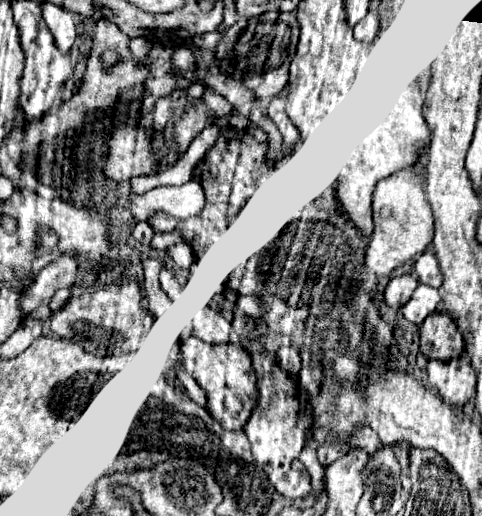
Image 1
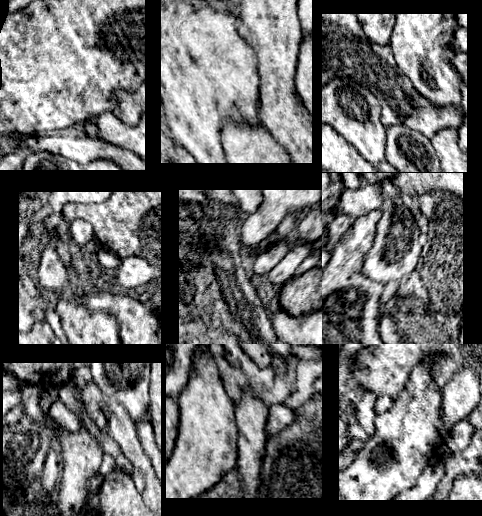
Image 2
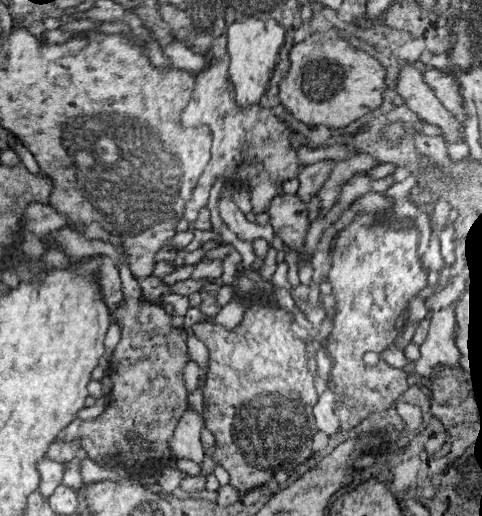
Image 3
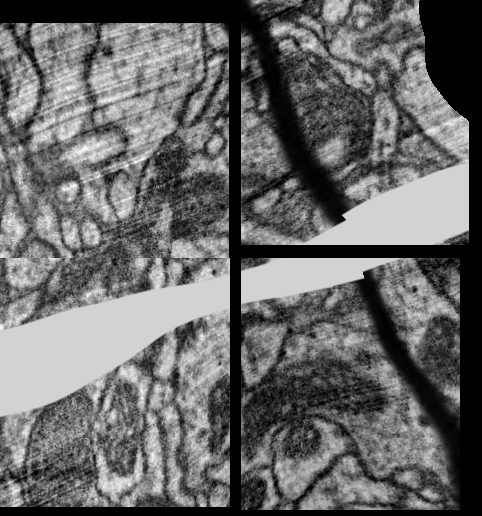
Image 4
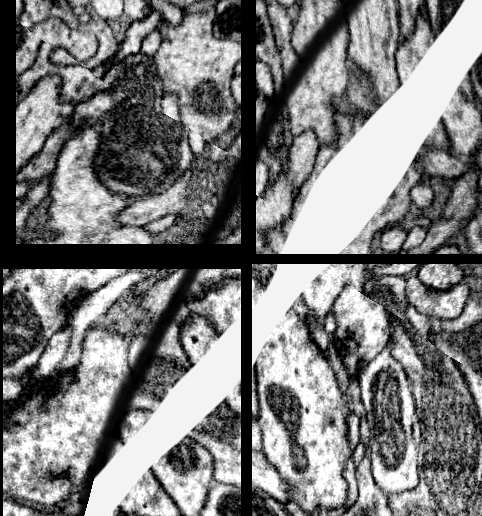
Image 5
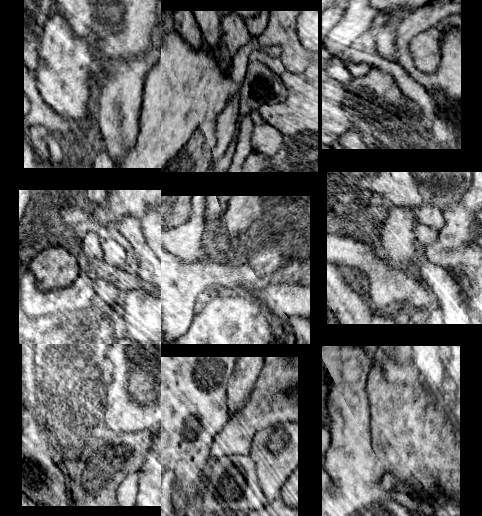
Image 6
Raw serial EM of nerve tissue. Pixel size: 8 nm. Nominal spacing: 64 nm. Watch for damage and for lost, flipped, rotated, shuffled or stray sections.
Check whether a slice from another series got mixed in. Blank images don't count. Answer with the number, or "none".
3

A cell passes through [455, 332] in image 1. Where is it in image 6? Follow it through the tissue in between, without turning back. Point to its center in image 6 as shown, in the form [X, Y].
[55, 267]

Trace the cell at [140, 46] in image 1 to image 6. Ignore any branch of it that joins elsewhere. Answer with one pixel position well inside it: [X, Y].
[335, 69]

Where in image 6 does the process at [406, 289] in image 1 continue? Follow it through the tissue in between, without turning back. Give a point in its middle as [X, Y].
[113, 251]

